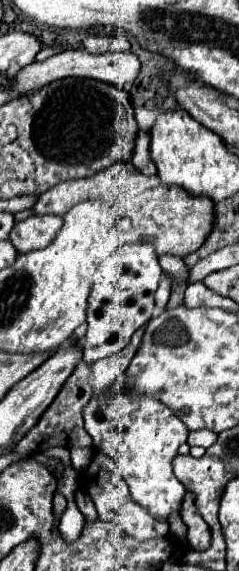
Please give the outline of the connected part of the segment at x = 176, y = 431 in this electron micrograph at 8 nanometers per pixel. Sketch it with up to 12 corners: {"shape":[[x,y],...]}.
{"shape":[[155,398],[83,412],[137,504],[169,522],[187,494],[171,470],[189,430]]}

